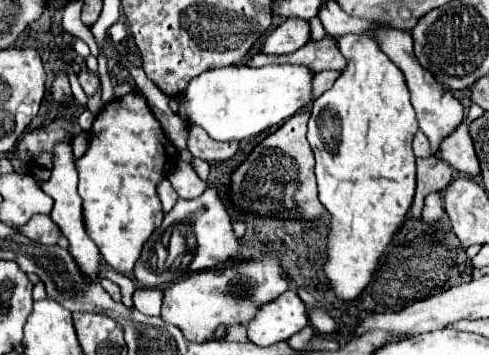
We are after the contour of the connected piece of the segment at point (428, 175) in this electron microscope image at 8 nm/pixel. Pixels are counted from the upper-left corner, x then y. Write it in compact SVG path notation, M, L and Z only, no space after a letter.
M434 155L428 159L416 159L416 165L418 165L418 183L410 217L420 219L426 195L446 189L446 185L452 181L452 167Z

